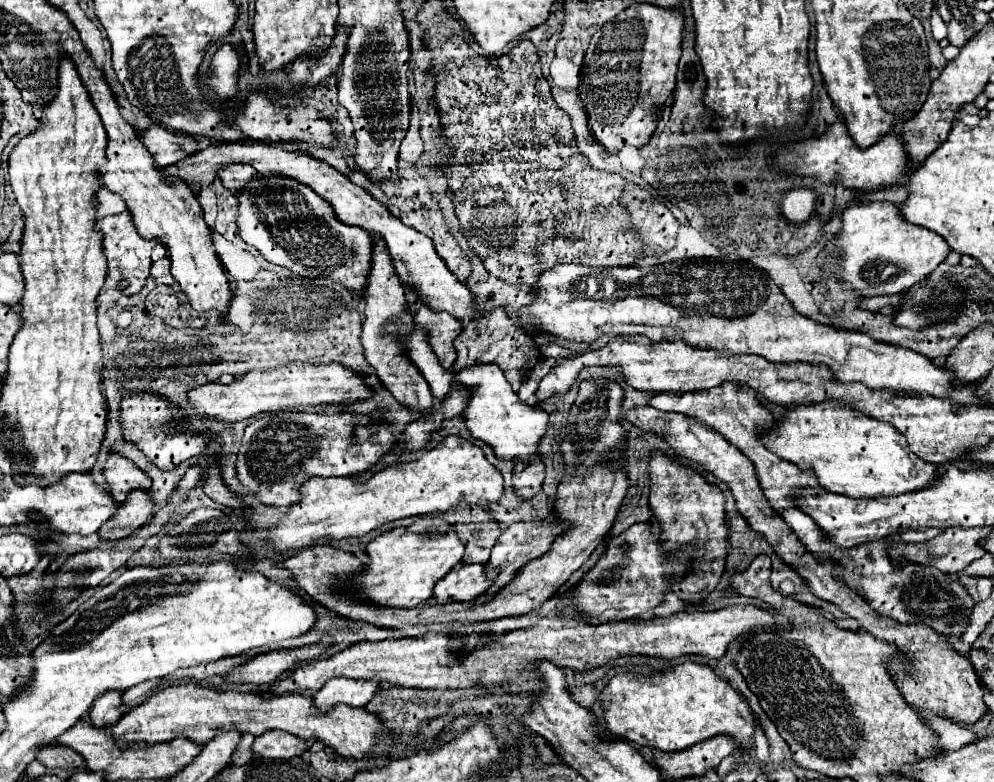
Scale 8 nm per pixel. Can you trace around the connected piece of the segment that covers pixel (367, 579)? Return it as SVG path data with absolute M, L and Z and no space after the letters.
M390 530L384 532L380 536L376 536L368 546L366 546L366 554L370 556L370 564L366 566L366 570L356 576L354 582L348 582L348 588L358 592L358 598L380 604L380 606L394 606L394 608L414 608L418 604L424 604L434 590L434 584L444 578L444 574L448 574L448 570L452 570L464 556L464 544L430 544L432 538L428 542L424 542L424 534L414 534L414 532L404 532L404 530Z

